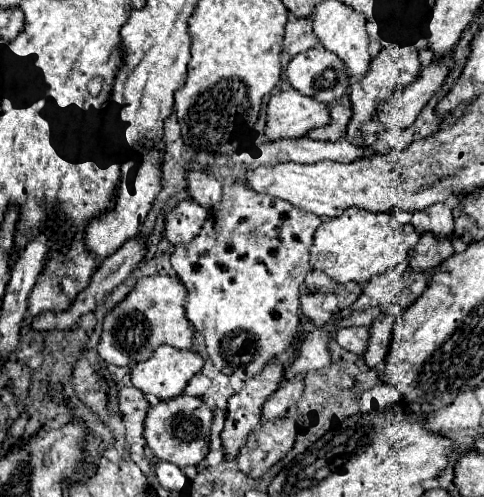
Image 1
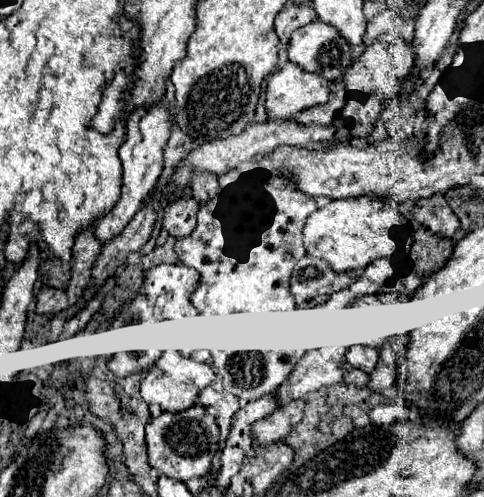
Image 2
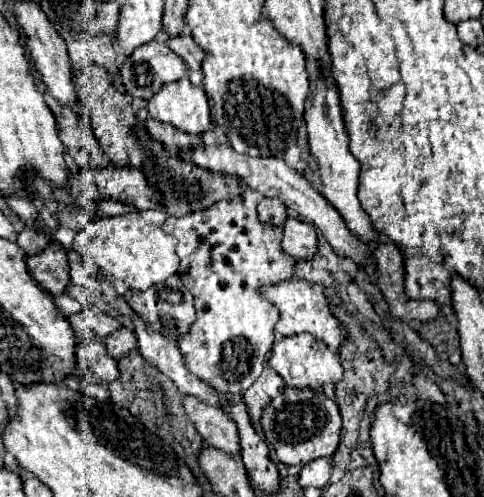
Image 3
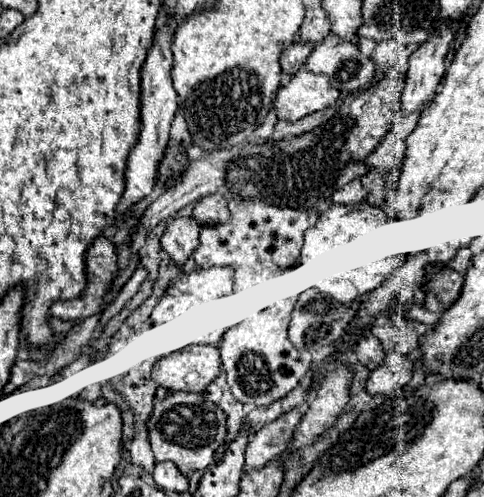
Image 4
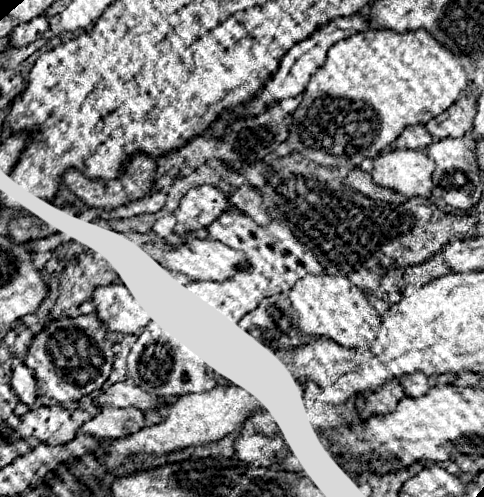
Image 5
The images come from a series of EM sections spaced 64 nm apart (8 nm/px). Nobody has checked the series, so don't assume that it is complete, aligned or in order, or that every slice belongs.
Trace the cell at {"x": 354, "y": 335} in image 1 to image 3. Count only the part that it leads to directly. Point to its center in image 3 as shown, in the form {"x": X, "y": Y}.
{"x": 119, "y": 344}

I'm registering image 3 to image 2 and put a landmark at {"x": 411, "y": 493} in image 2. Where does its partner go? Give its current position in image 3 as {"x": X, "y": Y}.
{"x": 77, "y": 469}

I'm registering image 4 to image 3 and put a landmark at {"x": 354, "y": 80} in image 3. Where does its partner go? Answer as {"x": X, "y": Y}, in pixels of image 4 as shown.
{"x": 125, "y": 67}

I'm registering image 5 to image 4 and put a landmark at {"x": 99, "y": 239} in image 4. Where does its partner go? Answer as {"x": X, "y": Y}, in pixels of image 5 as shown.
{"x": 143, "y": 148}

